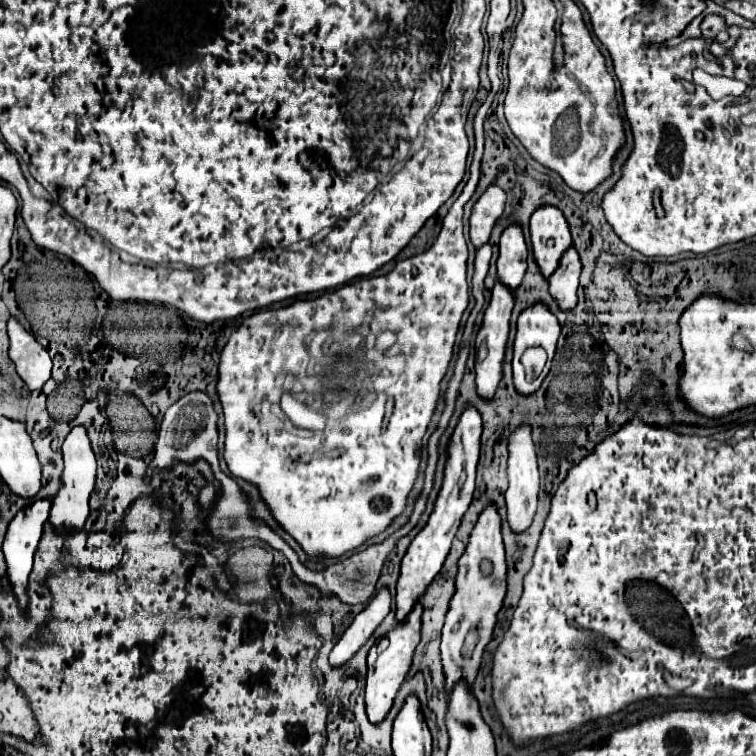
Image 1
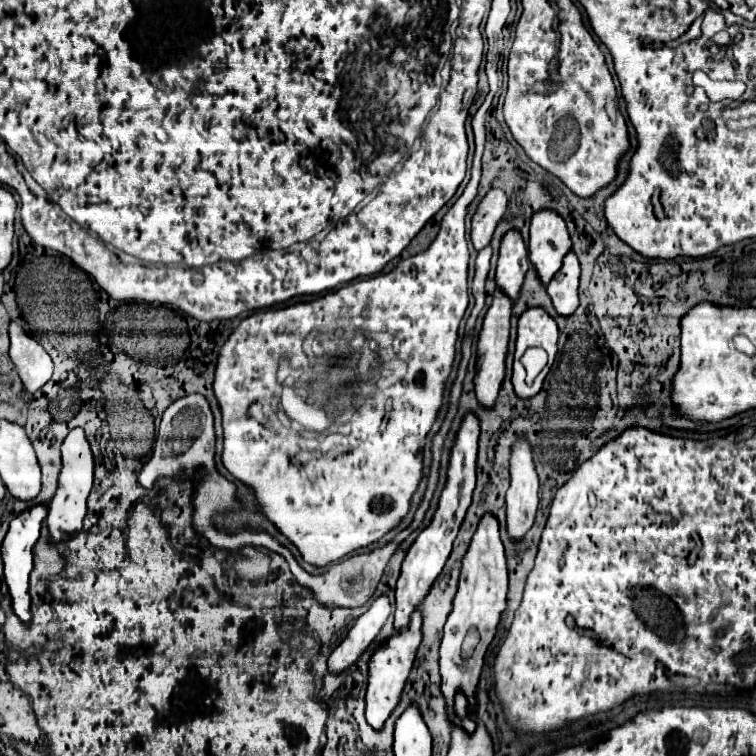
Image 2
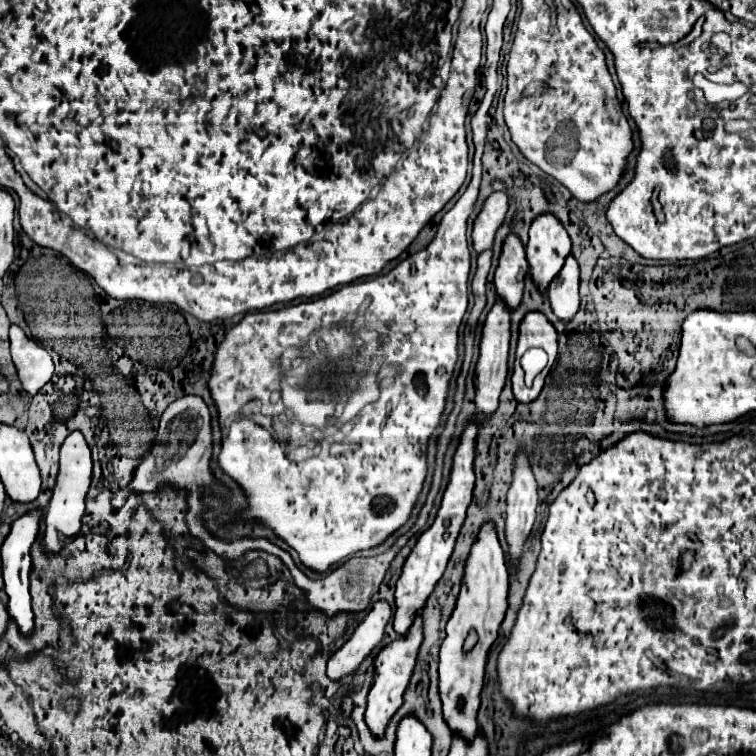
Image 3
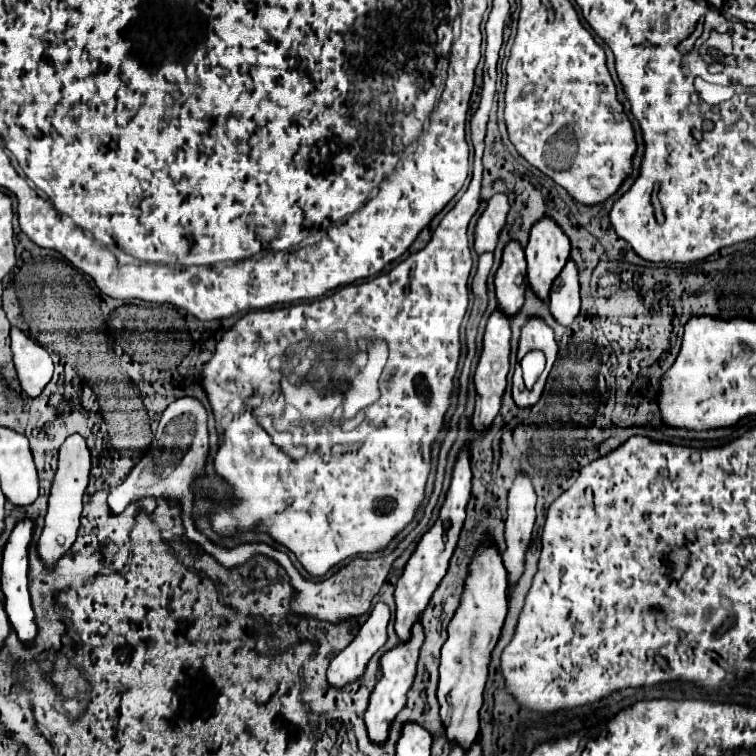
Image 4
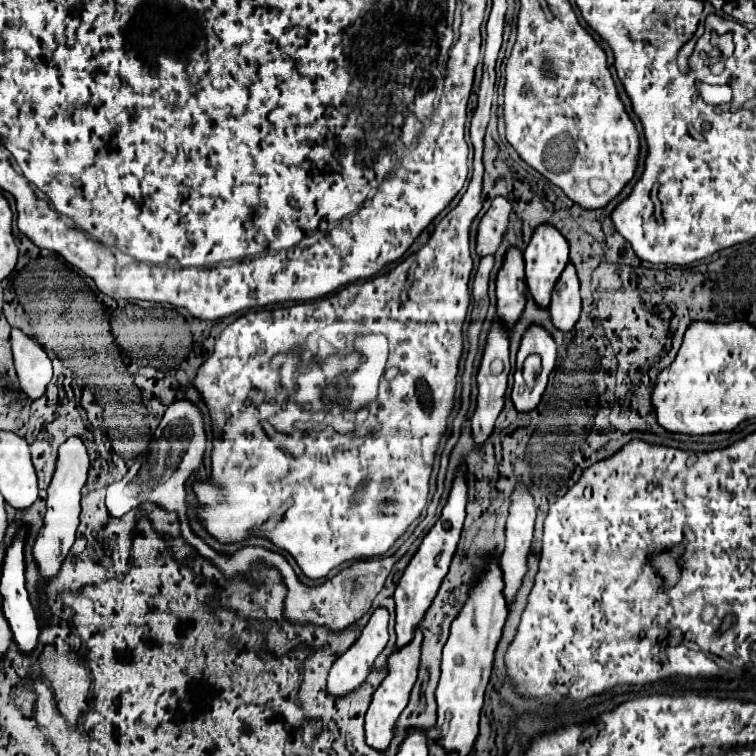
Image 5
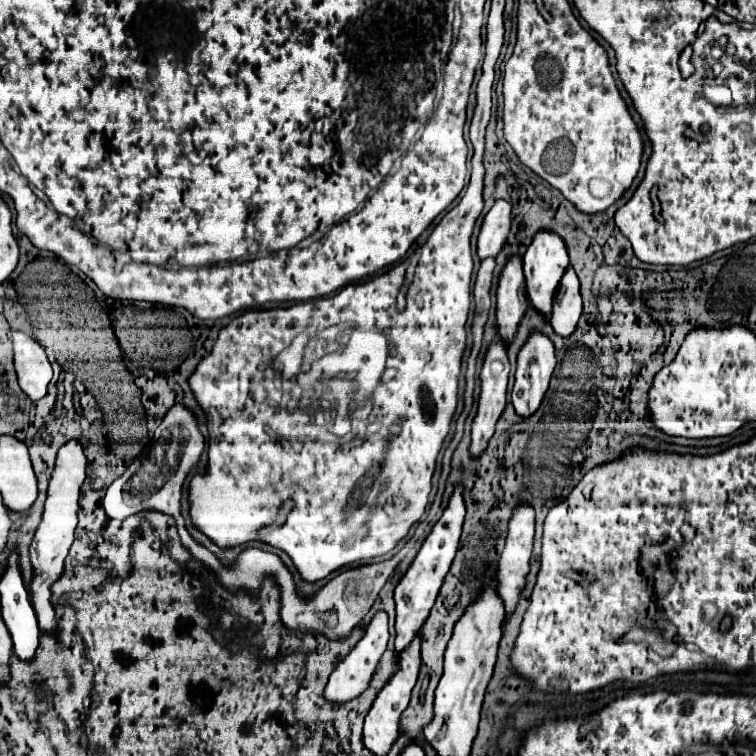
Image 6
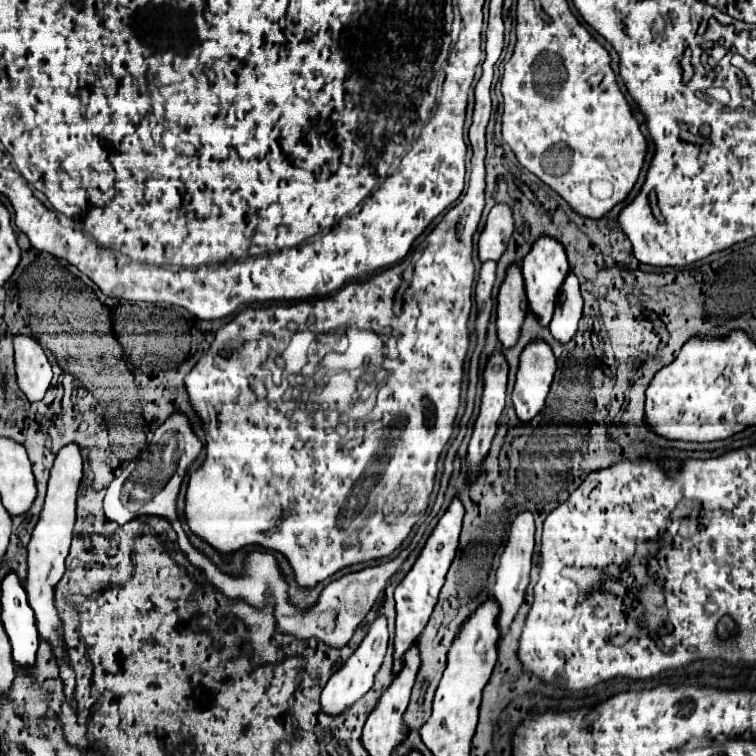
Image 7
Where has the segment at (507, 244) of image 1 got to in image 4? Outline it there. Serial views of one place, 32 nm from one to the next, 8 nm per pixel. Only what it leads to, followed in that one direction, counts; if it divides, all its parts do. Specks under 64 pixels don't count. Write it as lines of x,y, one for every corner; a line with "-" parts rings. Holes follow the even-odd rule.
510,242
504,248
502,264
496,272
496,298
498,310
508,318
516,316
524,304
526,276
524,276
524,250
518,242

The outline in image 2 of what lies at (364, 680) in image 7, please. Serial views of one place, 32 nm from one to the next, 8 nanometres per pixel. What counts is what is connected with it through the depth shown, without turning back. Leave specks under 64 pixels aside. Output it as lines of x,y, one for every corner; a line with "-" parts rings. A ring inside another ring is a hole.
378,596
366,614
362,614
356,624
350,628
350,632
346,634
346,638
342,640
340,646
334,648
334,652
328,658
328,672
332,676
338,676
342,672
346,672
348,668
352,668
360,656
378,642
378,634
384,626
384,622
388,620
392,608
386,596

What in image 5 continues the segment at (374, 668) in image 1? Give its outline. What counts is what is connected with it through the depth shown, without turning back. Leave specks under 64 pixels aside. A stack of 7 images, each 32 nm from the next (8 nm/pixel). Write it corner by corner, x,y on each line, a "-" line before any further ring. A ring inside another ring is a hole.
416,630
412,642
408,644
408,648
402,648
400,652
394,652
388,658
388,676
384,678
384,682
378,686
372,704
366,712
366,744
378,752
384,752
388,748
388,744
394,738
394,728
396,728
396,720
400,716
400,712
406,708
408,698
410,698
410,690
416,682
418,676
418,664
420,664
420,644
422,644
422,632

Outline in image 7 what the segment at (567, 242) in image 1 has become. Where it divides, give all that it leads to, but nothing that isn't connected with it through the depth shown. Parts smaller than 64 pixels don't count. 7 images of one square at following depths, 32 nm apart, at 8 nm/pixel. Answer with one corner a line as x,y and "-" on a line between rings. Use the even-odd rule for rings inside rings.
548,236
538,238
536,244
532,246
532,250
528,252
528,256
522,262
522,278
524,278
528,308
542,326
548,326
550,320
552,320
556,300
558,300
558,292
564,284
564,278
568,276
568,270
570,270
568,268
568,258
566,258
566,252
564,252
562,244
554,238
548,238

